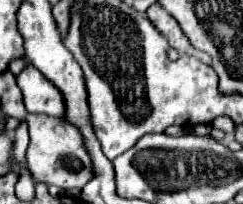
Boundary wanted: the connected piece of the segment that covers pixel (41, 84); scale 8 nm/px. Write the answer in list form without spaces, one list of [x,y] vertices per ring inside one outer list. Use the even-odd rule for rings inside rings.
[[[32,64],[18,74],[18,86],[24,94],[24,106],[30,114],[46,114],[64,120],[66,104],[62,92],[50,84],[48,78],[42,78],[42,72]]]

